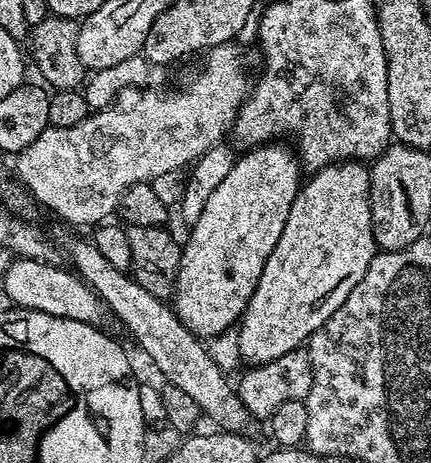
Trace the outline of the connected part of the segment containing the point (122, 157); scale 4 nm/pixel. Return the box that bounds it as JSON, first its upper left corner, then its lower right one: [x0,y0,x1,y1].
[16,41,248,227]

